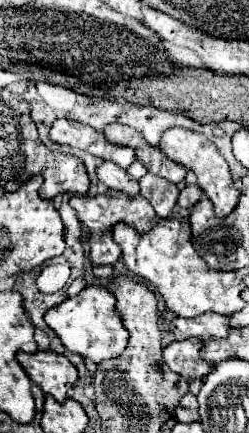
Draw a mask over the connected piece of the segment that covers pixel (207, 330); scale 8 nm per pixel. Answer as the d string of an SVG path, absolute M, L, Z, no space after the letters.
M205 313L205 315L193 317L193 319L175 317L171 321L171 331L175 333L177 341L191 339L191 337L209 341L209 339L223 339L225 335L229 335L231 325L229 325L229 317L225 317L225 315Z

